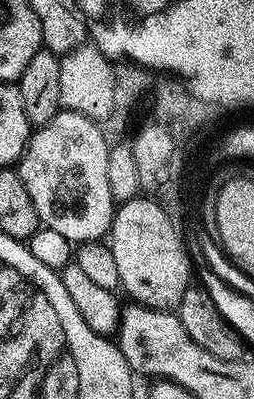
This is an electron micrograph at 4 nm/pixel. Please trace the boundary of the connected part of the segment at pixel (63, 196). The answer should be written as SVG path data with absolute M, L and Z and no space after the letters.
M68 109L59 110L56 116L52 116L52 120L48 120L48 124L37 127L31 133L30 142L26 145L26 151L24 156L16 167L20 180L24 180L24 188L28 188L28 196L32 196L32 204L36 204L36 212L38 213L38 221L42 226L52 228L56 232L60 232L64 237L71 242L71 244L77 244L87 240L102 240L107 237L110 225L114 222L114 211L116 209L116 203L112 196L112 191L108 188L108 152L110 151L111 143L106 142L106 138L102 135L102 130L97 121L83 114L77 114Z

